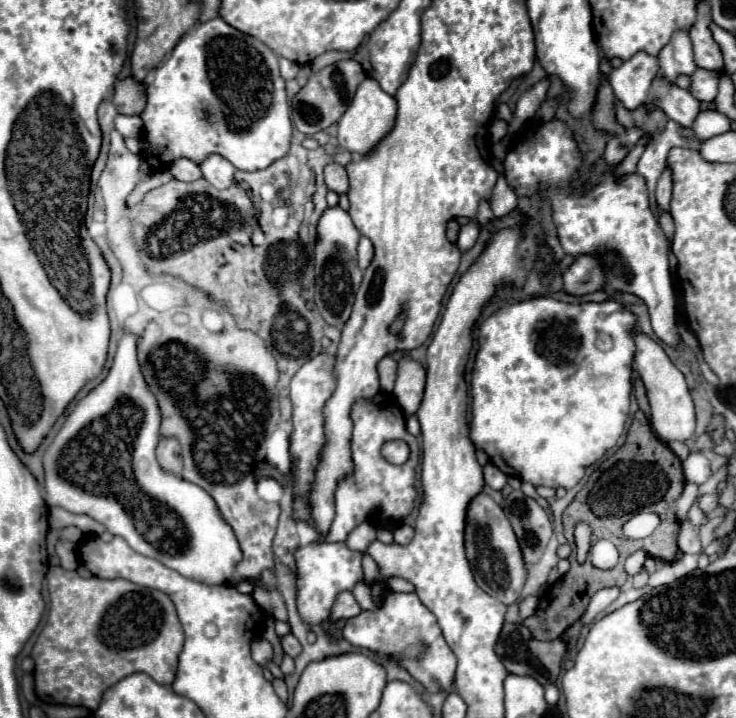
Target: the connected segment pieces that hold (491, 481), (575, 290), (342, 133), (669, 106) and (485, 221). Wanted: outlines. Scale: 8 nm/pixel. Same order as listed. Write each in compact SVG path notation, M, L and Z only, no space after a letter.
M487 463L487 465L483 467L483 473L485 473L485 483L487 483L491 489L501 491L501 489L505 487L507 475L505 475L503 471L499 471L493 463Z
M577 257L577 261L565 271L563 283L567 293L573 295L585 295L593 293L605 287L603 267L599 257Z
M365 77L365 81L359 85L355 93L355 99L351 101L351 107L339 119L337 141L343 149L351 153L369 155L377 147L377 143L393 129L395 115L397 115L397 101L389 93L385 93L373 77Z
M663 77L653 79L651 97L655 97L655 103L665 111L665 115L669 119L677 121L683 127L691 127L695 117L701 111L699 101L695 97L691 97L691 93L687 89L681 89Z
M483 199L481 201L481 205L479 205L479 211L477 211L477 217L475 217L481 226L486 226L490 224L495 217L493 217L493 213L491 213L491 207L489 207L489 203Z

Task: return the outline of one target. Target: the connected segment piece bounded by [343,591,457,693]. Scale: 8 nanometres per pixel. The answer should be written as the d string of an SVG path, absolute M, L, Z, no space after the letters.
M387 591L381 605L373 611L361 611L357 617L347 619L343 625L343 637L359 649L369 649L381 657L393 659L415 681L419 681L429 693L449 689L455 681L457 659L443 639L435 615L419 601L417 593Z

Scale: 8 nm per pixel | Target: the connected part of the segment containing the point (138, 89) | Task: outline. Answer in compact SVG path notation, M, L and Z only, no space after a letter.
M133 77L119 79L115 83L115 91L111 95L111 103L123 115L141 113L145 109L145 99L147 99L145 87L141 83L137 83Z

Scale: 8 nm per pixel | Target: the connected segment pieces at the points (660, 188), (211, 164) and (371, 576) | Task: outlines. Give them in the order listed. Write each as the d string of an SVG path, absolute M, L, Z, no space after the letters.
M665 167L665 171L661 173L661 177L659 177L659 181L657 181L657 191L655 191L655 195L657 195L657 203L659 203L665 211L669 209L671 187L673 187L673 183L671 183L671 169Z
M209 155L205 161L199 163L203 179L209 181L215 189L227 189L233 183L235 167L221 155Z
M367 553L363 555L363 575L365 575L365 583L369 583L369 585L371 585L371 583L377 579L377 575L379 575L373 557L367 555Z

